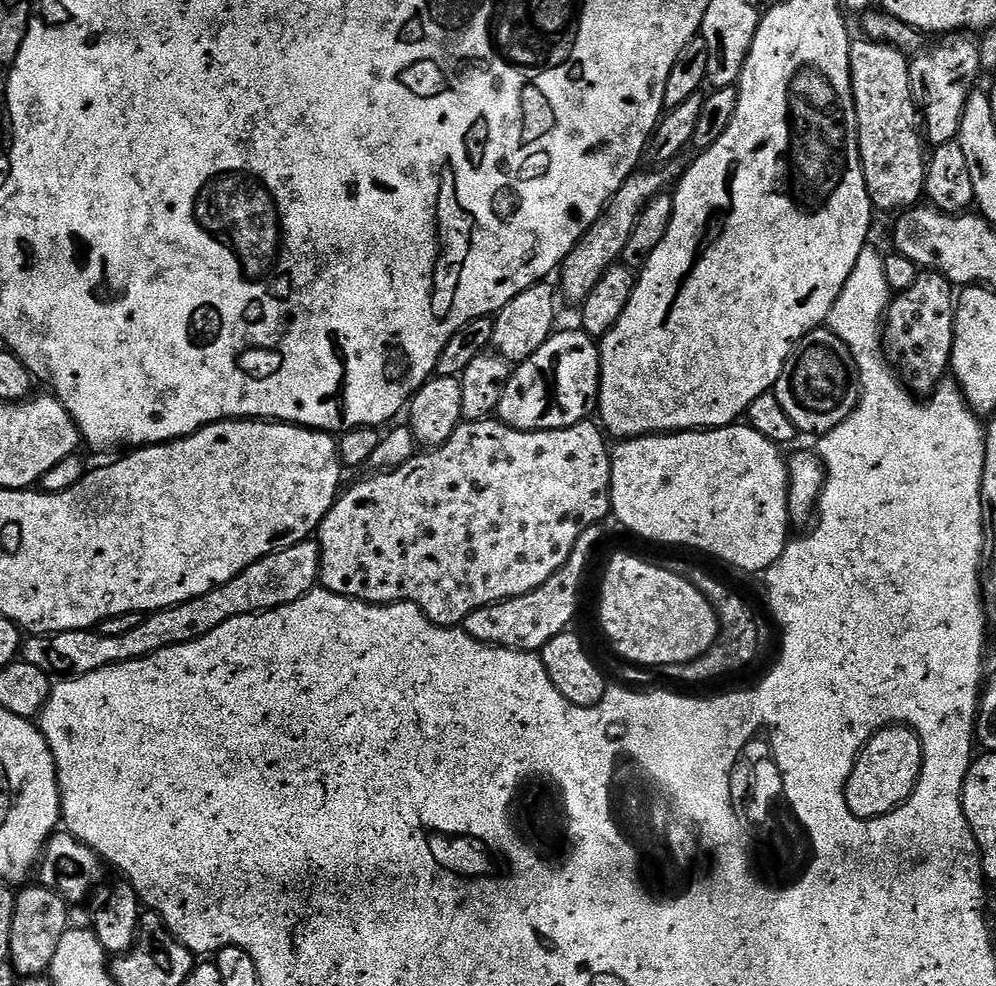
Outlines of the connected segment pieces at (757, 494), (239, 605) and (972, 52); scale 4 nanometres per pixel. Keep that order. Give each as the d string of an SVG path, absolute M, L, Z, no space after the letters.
M737 422L726 428L710 428L691 432L666 432L655 436L635 436L632 440L621 440L611 449L612 453L612 510L611 515L624 528L629 528L644 540L657 540L660 544L685 544L688 548L701 548L744 572L764 574L769 566L778 562L782 550L790 539L788 518L788 461L781 445L762 438L758 430L748 427L747 423Z
M309 538L301 544L272 552L251 564L242 574L230 578L230 582L198 598L145 615L140 624L134 626L134 630L126 630L126 634L103 636L99 630L85 630L53 632L51 636L29 635L22 644L22 660L30 666L38 666L38 670L48 673L52 678L85 676L111 664L140 660L163 648L178 646L182 642L194 642L210 634L210 630L218 630L222 622L235 616L269 612L272 608L286 606L317 587L319 578L320 545L315 539Z
M948 34L943 37L941 44L932 49L921 51L911 61L912 97L916 104L922 107L922 128L925 139L933 146L953 143L960 132L962 110L968 100L968 93L977 87L976 79L980 76L980 48L973 37L968 34Z

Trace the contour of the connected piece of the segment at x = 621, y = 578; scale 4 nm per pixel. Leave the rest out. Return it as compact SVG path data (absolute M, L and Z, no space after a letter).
M616 556L609 562L600 584L600 624L613 650L632 664L688 664L706 654L720 633L712 604L689 580L673 572L671 567L659 568L636 556Z

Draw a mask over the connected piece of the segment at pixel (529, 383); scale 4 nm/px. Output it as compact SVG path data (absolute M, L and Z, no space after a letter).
M582 330L560 331L553 331L549 340L537 352L513 367L512 377L510 382L506 382L502 402L495 413L503 424L509 424L523 432L562 430L589 419L597 411L600 398L600 349L597 341Z

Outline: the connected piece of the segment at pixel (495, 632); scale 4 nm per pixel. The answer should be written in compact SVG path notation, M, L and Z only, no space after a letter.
M600 526L586 529L578 538L568 561L545 584L538 586L538 590L509 600L499 600L497 604L474 610L474 614L464 620L464 632L470 634L470 638L474 638L478 643L491 644L493 648L539 653L540 649L546 646L546 642L550 642L550 638L569 631L571 624L568 623L576 616L580 579L584 576L592 547L604 536L602 529Z

